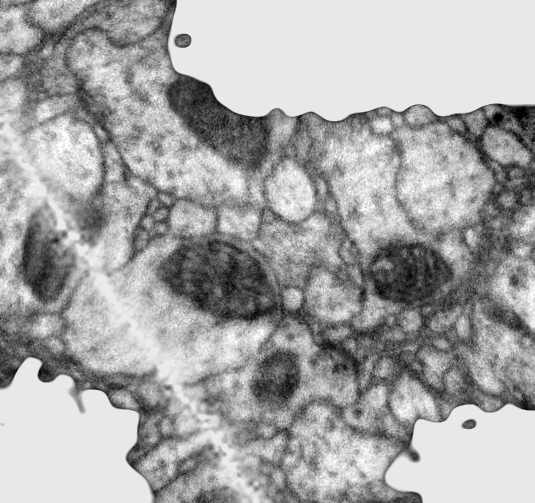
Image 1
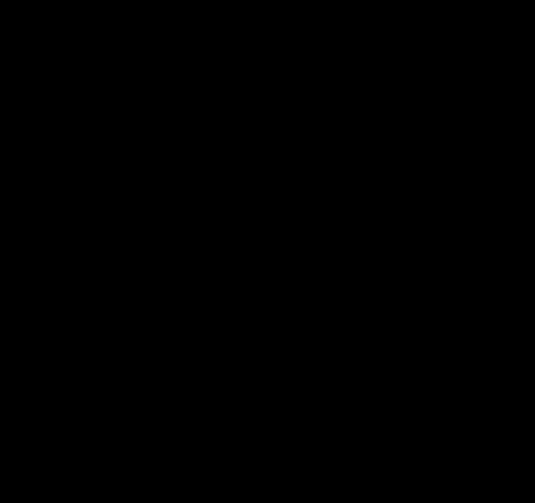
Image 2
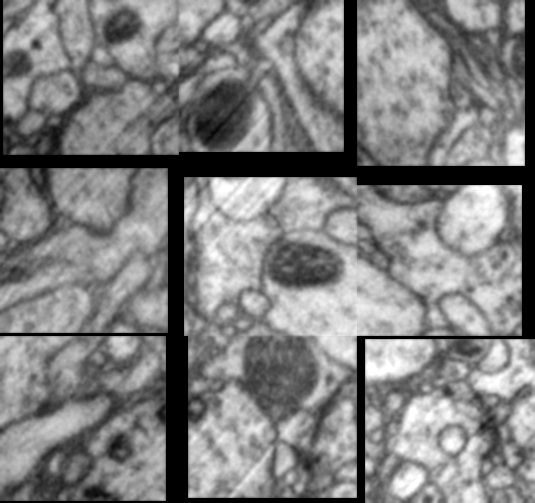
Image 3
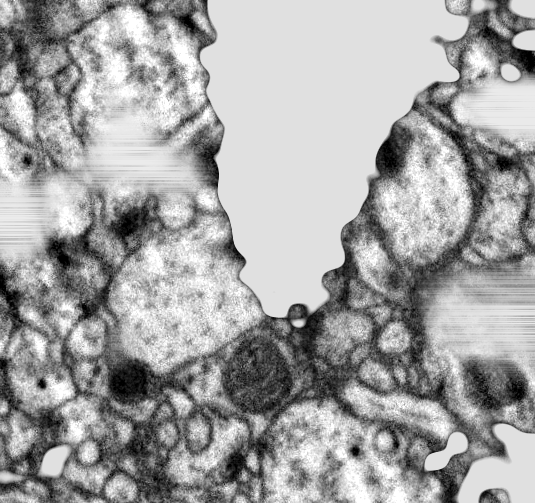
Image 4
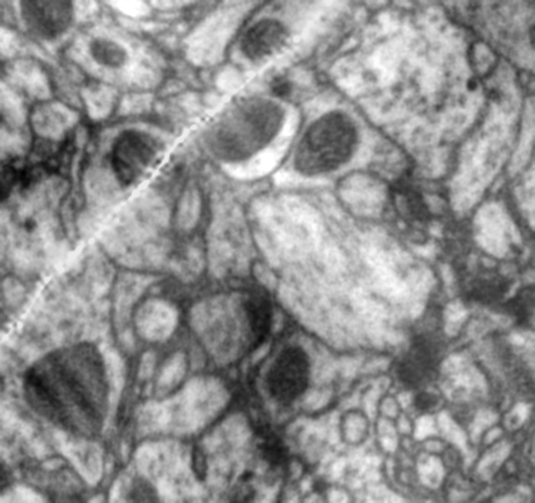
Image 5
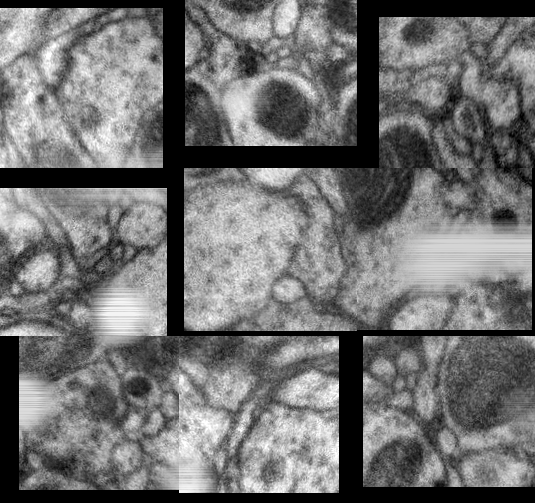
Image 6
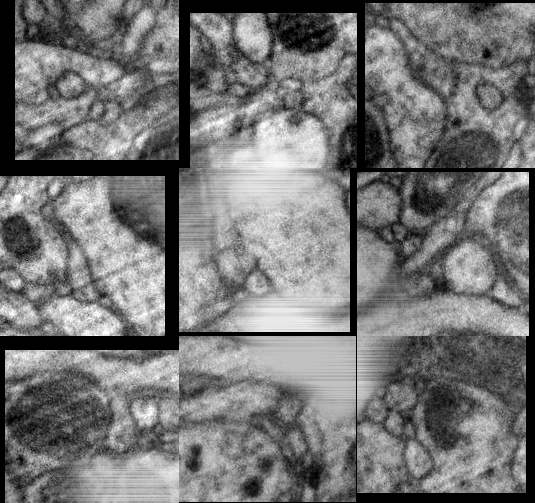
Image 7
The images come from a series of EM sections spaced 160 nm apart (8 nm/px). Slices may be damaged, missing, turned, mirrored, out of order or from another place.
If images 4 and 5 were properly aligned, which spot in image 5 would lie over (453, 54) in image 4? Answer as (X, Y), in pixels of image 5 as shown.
(56, 67)

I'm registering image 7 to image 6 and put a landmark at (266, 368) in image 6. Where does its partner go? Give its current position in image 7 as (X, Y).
(255, 374)

